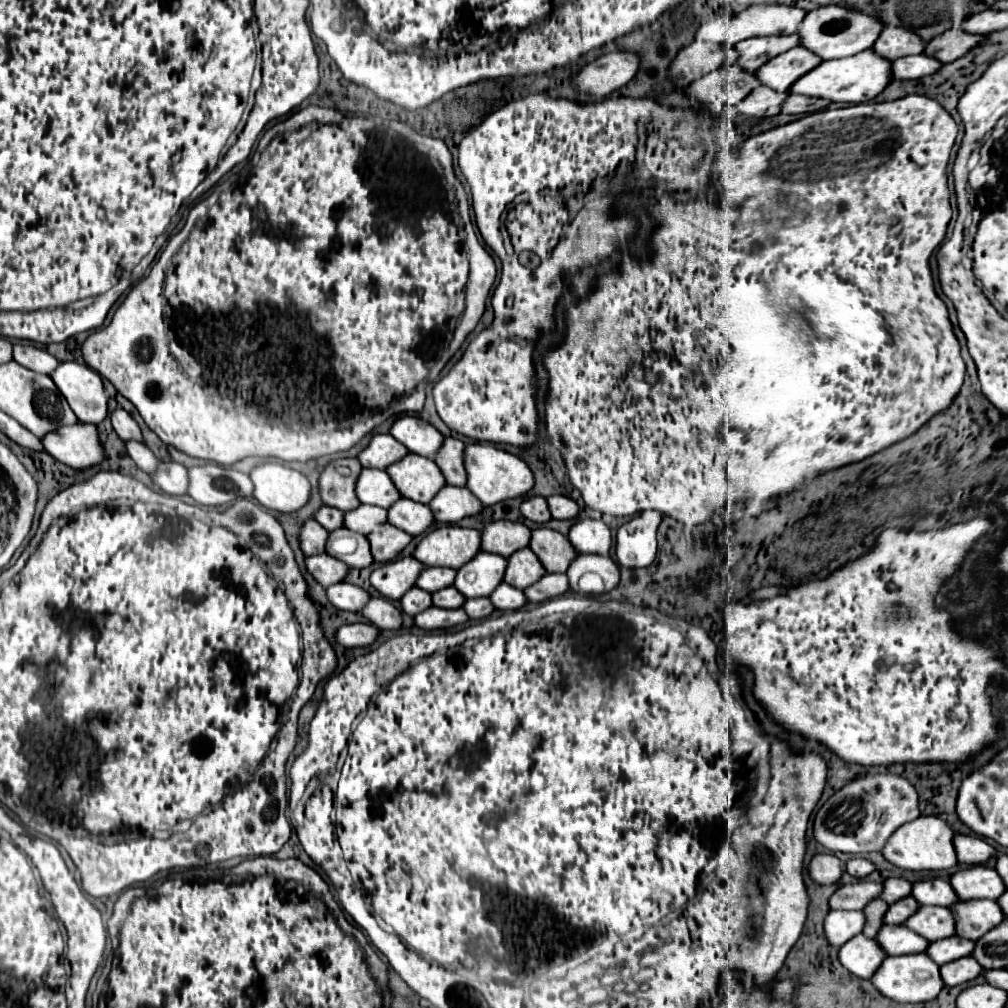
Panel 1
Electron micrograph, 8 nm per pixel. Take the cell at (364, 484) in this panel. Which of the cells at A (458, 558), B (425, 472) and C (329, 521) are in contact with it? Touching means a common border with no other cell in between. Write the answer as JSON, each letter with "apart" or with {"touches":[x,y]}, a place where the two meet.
{"A":"apart","B":{"touches":[393,483]},"C":"apart"}

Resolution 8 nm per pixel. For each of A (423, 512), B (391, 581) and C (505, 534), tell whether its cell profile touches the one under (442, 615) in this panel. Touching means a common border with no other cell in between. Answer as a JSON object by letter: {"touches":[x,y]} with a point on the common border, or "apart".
{"A":"apart","B":"apart","C":"apart"}

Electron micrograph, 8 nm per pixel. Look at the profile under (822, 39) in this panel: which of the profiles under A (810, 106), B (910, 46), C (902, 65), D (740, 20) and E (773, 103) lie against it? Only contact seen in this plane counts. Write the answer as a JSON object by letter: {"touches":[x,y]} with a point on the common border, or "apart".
{"A":"apart","B":{"touches":[879,36]},"C":"apart","D":{"touches":[801,21]},"E":"apart"}

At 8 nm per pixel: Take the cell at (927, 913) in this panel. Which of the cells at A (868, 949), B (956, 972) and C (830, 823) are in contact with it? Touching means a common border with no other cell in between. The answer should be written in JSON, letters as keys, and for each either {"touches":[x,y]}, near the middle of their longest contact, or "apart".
{"A":"apart","B":"apart","C":"apart"}

